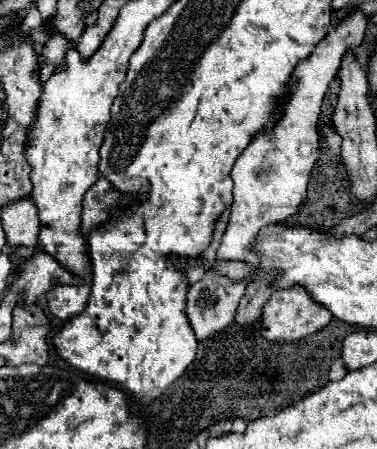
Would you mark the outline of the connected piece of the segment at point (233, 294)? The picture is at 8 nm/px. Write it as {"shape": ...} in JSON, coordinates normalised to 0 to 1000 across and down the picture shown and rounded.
{"shape":[[[552,604],[536,617],[536,626],[499,639],[493,702],[499,702],[499,715],[504,715],[525,759],[546,759],[546,755],[578,746],[621,715],[626,684],[631,684],[637,661],[647,657],[647,644],[653,644],[653,626],[610,626],[605,617],[589,617],[568,604]]]}

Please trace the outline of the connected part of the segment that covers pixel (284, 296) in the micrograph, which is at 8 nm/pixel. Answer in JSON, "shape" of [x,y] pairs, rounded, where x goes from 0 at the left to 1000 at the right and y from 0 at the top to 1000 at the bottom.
{"shape":[[[801,639],[748,644],[727,648],[706,670],[706,679],[695,684],[695,751],[716,764],[775,764],[849,737],[875,715],[881,697],[854,679],[844,679],[838,670],[828,670]]]}

